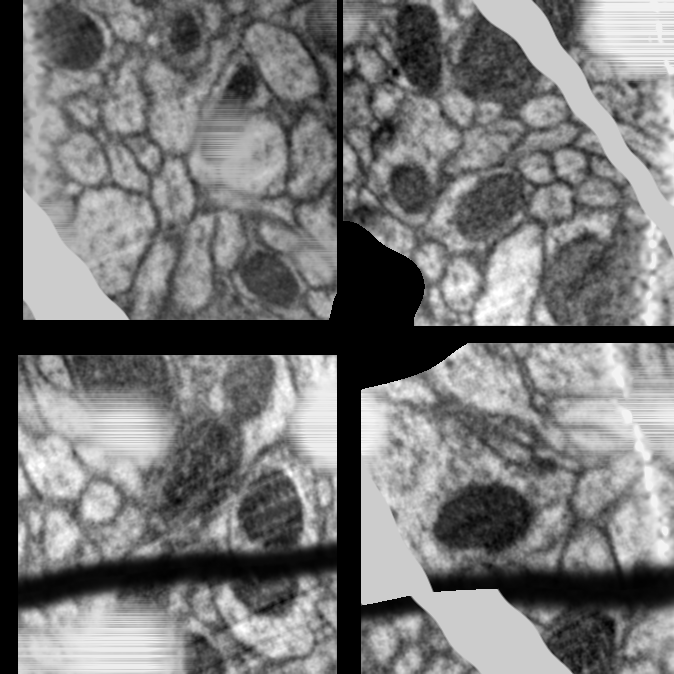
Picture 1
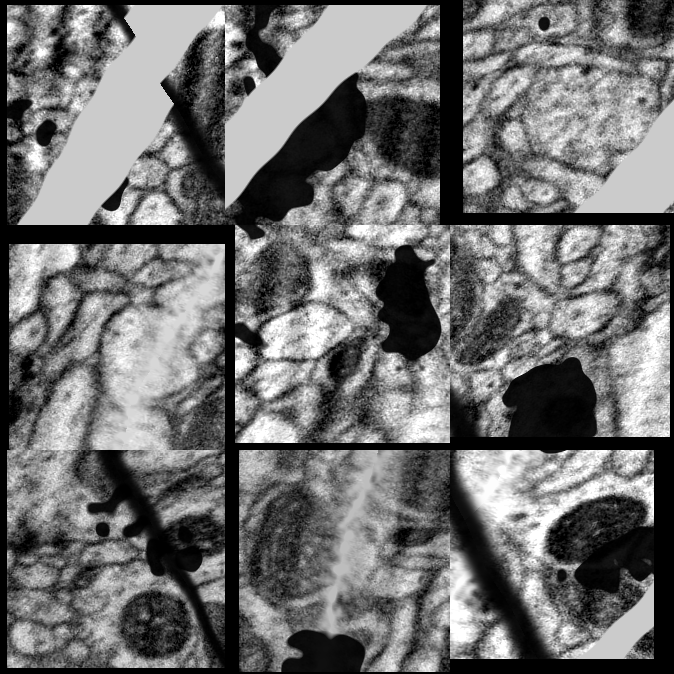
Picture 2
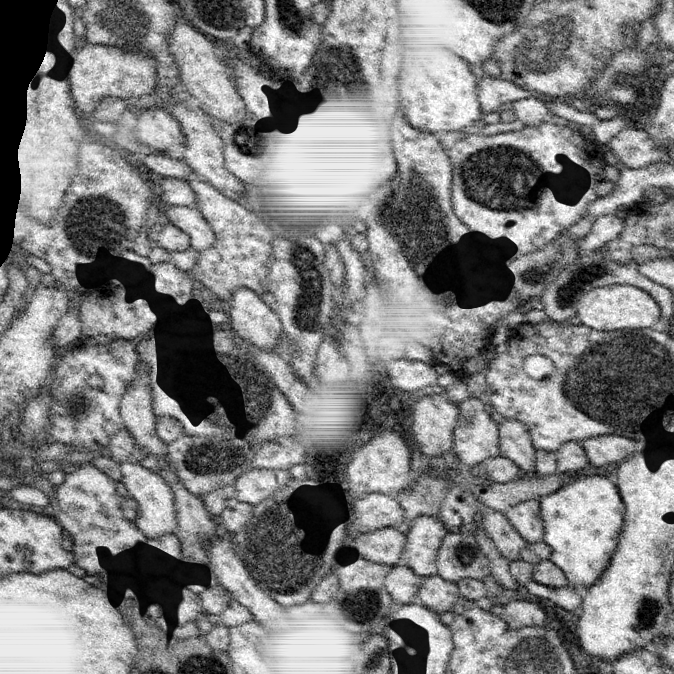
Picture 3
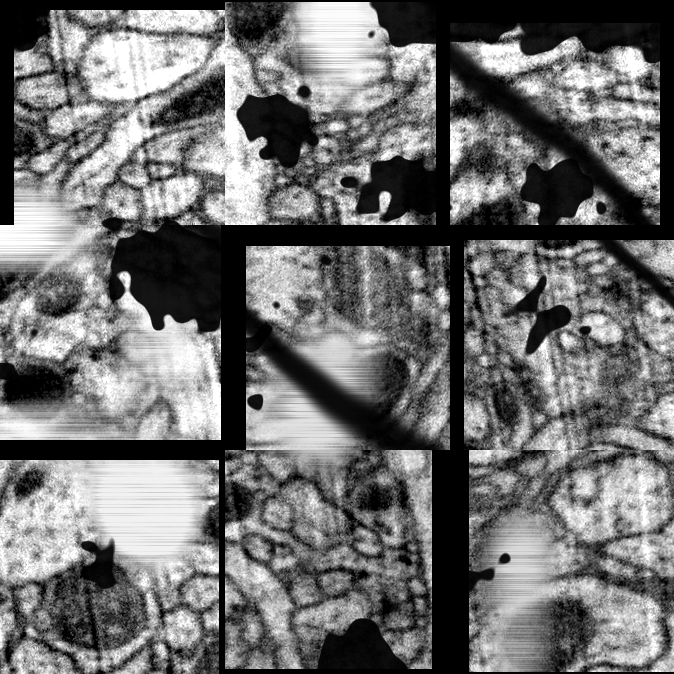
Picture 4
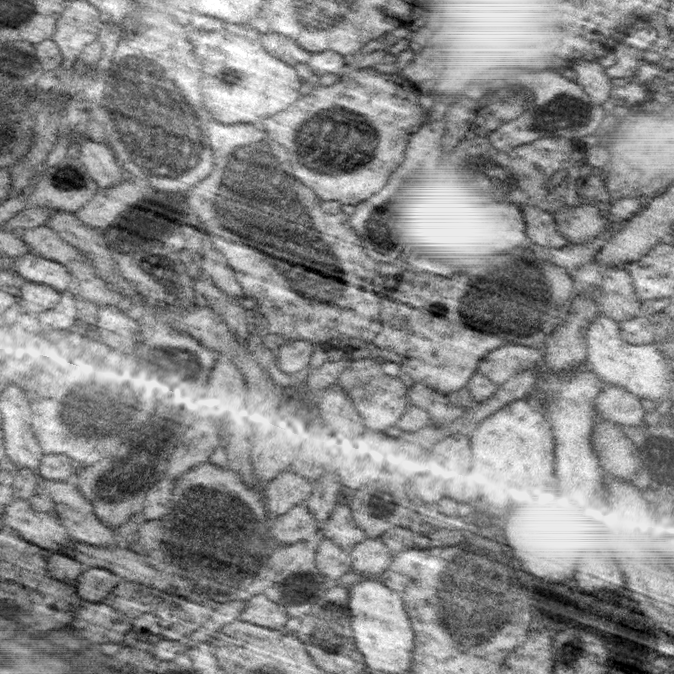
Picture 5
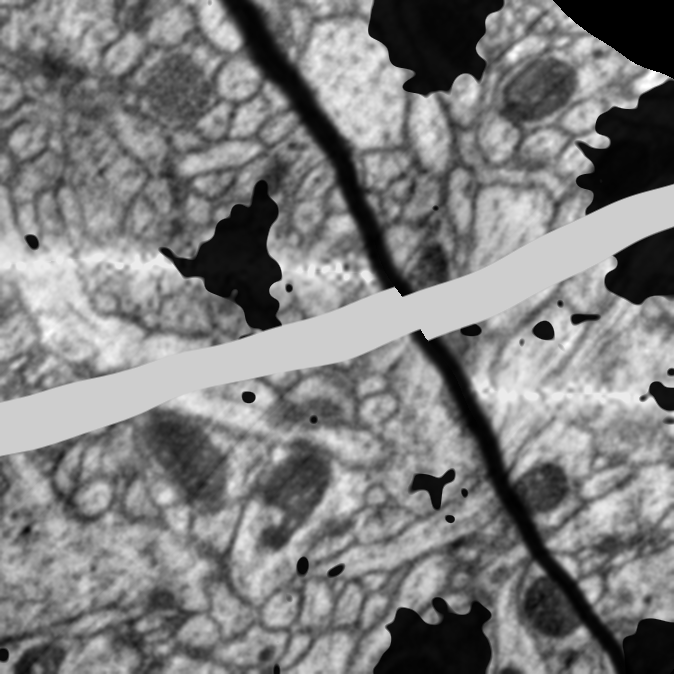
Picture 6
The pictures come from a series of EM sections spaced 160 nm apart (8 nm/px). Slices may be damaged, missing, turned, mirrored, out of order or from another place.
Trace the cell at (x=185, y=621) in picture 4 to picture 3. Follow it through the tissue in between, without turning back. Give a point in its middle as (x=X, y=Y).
(x=440, y=595)

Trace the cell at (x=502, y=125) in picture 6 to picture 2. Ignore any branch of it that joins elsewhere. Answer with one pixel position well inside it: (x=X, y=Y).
(x=28, y=335)

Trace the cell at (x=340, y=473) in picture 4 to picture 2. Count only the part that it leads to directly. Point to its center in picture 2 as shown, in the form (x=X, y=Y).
(x=544, y=621)

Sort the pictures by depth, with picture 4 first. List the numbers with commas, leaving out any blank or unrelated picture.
4, 6, 1, 2, 5, 3

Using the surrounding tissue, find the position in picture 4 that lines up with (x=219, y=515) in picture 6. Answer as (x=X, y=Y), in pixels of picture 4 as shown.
(x=516, y=211)

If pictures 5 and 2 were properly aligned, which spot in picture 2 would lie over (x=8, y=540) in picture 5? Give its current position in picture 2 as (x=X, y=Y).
(x=408, y=221)

